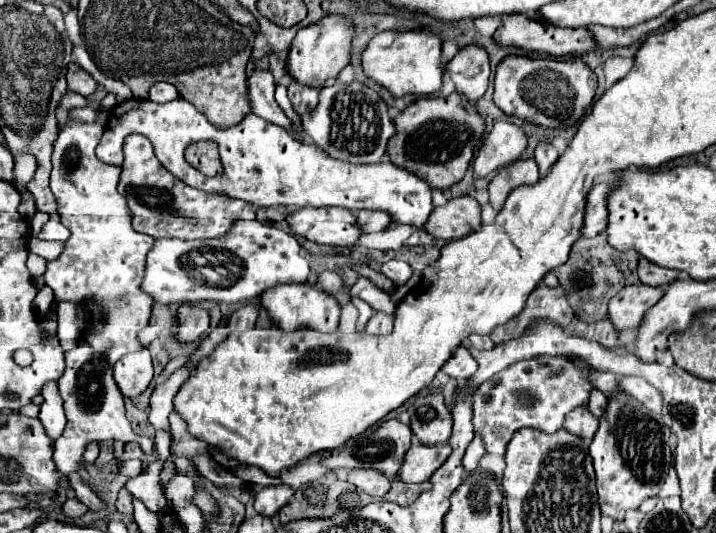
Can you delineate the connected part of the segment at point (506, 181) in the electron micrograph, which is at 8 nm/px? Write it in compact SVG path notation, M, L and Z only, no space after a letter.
M527 158L527 160L517 160L509 166L505 166L489 184L489 202L495 210L501 210L501 206L505 204L509 192L517 186L531 186L539 180L539 168L535 158Z

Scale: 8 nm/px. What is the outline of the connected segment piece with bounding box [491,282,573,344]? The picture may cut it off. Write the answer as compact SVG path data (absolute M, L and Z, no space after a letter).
M543 282L531 292L523 312L519 316L515 316L511 322L497 326L491 332L491 340L495 344L501 342L509 342L513 338L519 338L519 334L507 334L507 330L513 332L523 332L529 326L533 326L533 322L537 320L549 320L555 322L561 328L567 328L573 320L573 310L569 306L569 300L565 298L565 292L561 290L561 286L557 288L549 288Z

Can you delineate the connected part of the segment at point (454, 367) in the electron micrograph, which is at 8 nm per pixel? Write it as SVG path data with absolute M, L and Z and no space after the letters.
M459 346L459 348L451 354L451 358L443 364L441 370L443 370L447 376L455 378L455 380L465 380L465 378L469 378L469 376L477 370L477 362L473 360L473 356L471 356L463 346Z

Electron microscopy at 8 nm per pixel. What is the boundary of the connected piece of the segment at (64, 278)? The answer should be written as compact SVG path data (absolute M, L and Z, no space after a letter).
M67 118L59 132L53 148L51 190L59 204L61 222L71 230L71 238L65 242L61 256L47 264L45 272L45 284L55 292L55 300L85 302L95 298L105 314L103 326L99 330L89 326L77 348L65 354L67 366L59 378L67 426L61 438L55 440L53 458L57 470L69 478L77 498L89 510L105 510L107 504L83 482L79 474L87 444L105 440L139 442L145 454L153 454L153 442L149 438L139 438L125 418L123 394L117 390L113 380L113 366L125 354L143 348L137 340L137 332L149 322L153 298L149 298L149 294L145 294L139 286L145 274L145 256L155 240L147 234L139 234L131 226L127 202L117 192L121 168L103 164L95 156L101 134L101 124L83 124L73 118Z

